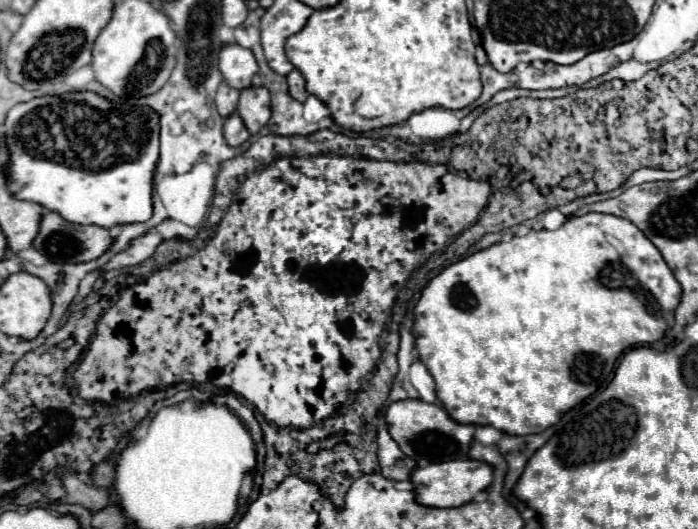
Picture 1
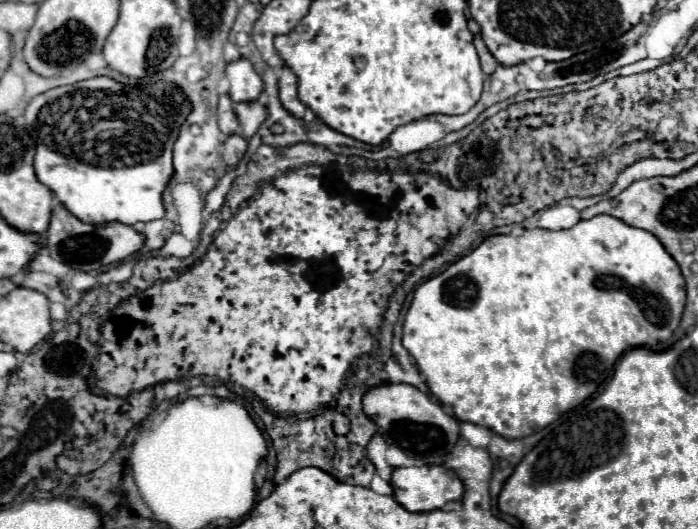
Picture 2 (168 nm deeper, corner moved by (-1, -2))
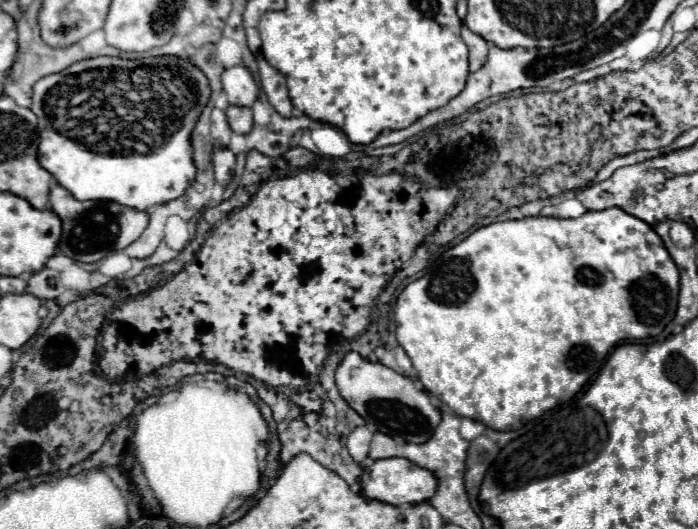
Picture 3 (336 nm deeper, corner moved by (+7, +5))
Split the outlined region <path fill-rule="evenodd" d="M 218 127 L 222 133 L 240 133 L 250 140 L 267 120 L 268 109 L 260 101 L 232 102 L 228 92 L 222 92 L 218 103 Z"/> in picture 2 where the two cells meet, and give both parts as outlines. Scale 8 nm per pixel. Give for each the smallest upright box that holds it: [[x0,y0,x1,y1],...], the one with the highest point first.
[[218,92,240,135],[233,101,268,140]]

